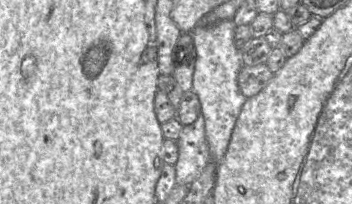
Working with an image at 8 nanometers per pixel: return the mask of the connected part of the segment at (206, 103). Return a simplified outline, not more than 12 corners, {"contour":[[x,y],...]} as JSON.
{"contour":[[233,20],[197,25],[192,91],[211,162],[248,99]]}

